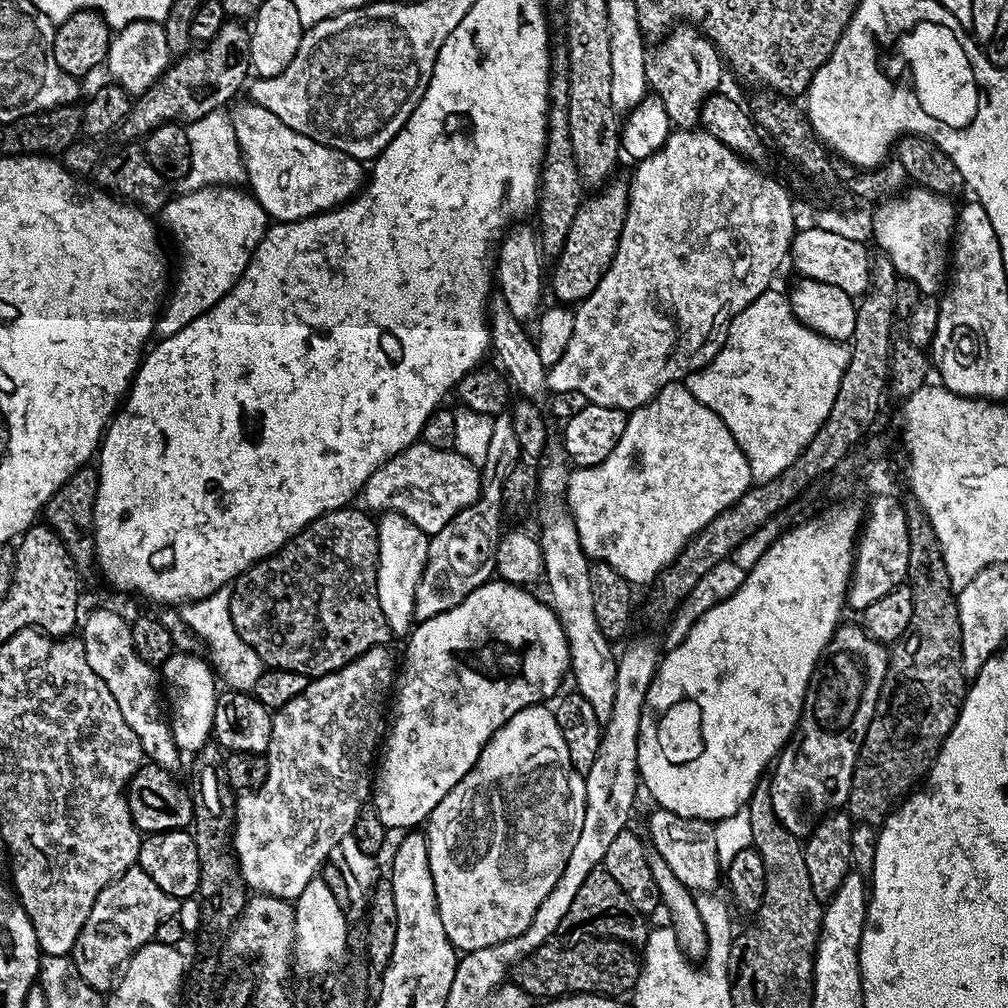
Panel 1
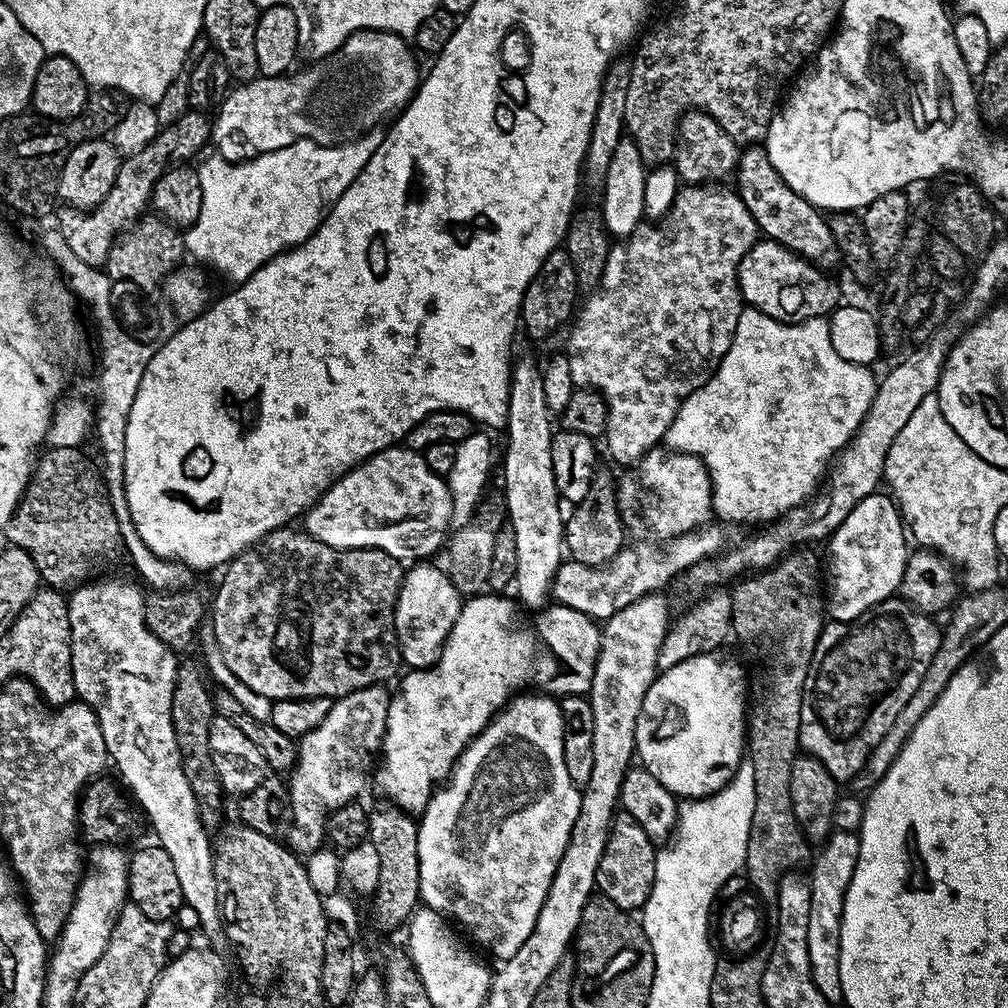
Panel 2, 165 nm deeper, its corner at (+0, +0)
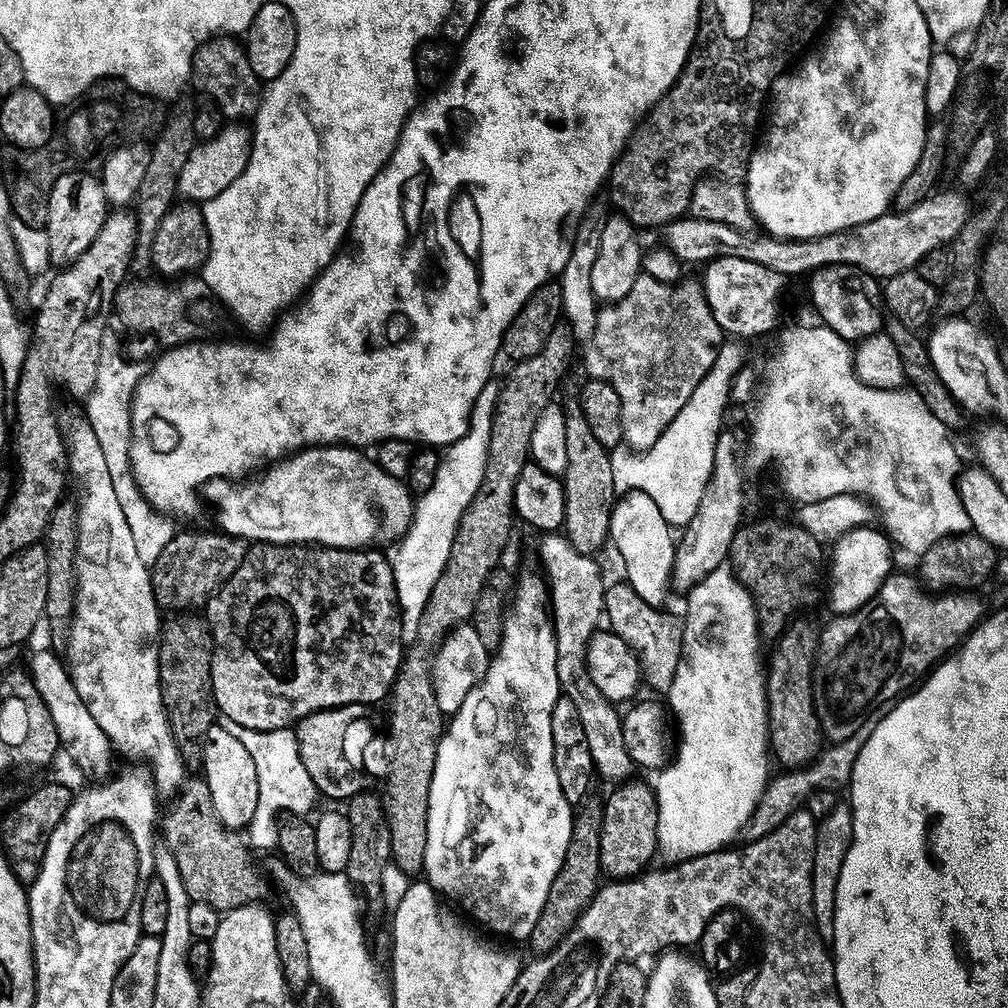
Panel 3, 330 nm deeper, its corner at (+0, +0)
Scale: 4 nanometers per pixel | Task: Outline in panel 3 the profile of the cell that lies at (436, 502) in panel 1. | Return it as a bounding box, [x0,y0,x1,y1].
[202,446,414,550]

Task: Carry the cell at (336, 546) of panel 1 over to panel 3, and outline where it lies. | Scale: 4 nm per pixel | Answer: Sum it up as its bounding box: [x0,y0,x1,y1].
[206,543,406,731]

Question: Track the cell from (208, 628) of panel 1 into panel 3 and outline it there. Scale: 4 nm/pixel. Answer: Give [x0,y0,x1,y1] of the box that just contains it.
[220,719,318,849]

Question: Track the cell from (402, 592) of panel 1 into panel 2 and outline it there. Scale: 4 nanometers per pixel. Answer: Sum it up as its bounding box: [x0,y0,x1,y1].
[394,562,462,669]

